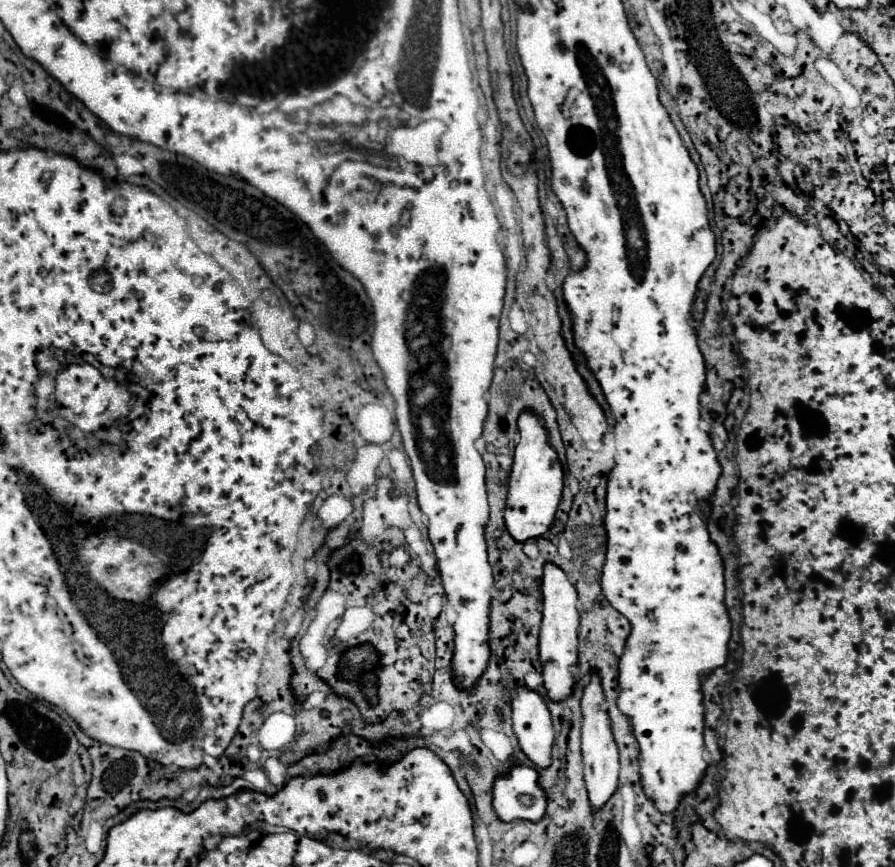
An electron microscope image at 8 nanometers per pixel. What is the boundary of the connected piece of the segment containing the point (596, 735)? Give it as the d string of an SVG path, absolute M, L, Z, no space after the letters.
M590 669L590 683L584 687L582 693L582 759L584 759L584 781L588 789L588 797L592 807L602 807L612 791L616 791L618 785L618 747L612 737L612 723L606 711L602 711L604 703L604 689L602 689L602 679L596 669Z

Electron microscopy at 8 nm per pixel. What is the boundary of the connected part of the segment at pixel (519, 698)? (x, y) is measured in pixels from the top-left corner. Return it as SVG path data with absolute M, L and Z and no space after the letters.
M516 685L512 697L514 733L522 751L538 765L548 767L550 747L554 741L552 717L544 697L526 685Z

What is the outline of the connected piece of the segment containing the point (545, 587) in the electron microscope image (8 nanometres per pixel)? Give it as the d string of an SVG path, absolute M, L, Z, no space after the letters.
M546 563L542 577L542 597L544 597L544 617L540 627L540 663L542 663L544 687L548 689L550 699L566 699L572 693L574 685L568 667L578 663L578 637L576 637L580 619L576 609L578 591L558 565Z

